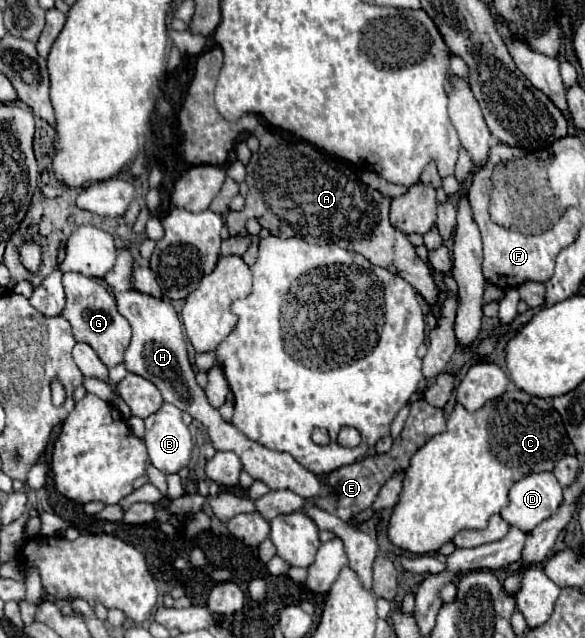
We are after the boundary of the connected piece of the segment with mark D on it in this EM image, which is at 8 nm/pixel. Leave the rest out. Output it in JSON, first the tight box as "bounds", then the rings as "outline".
{"bounds":[501,472,563,532],"outline":[[[553,472],[529,474],[515,482],[509,492],[509,506],[501,510],[501,516],[511,526],[531,532],[559,508],[561,500],[563,488]]]}

